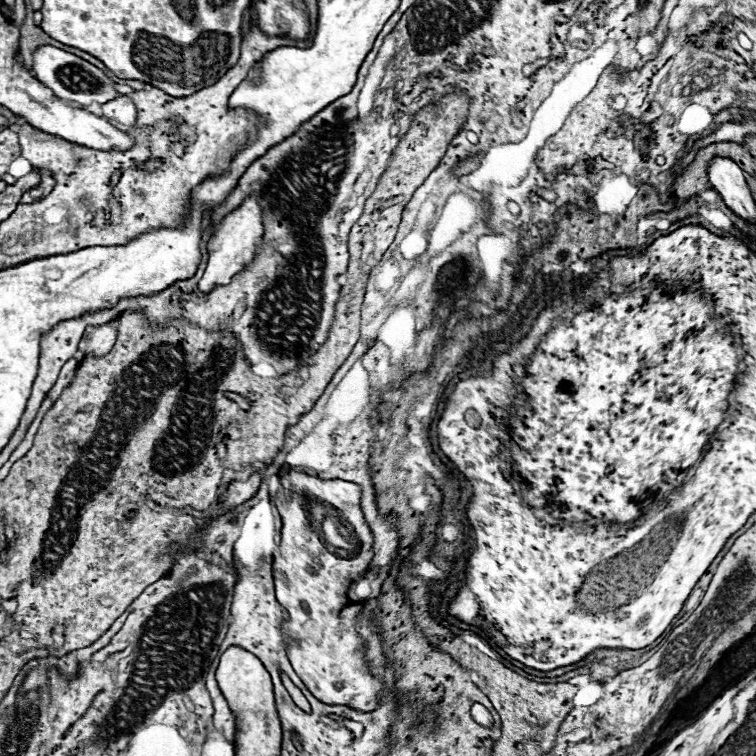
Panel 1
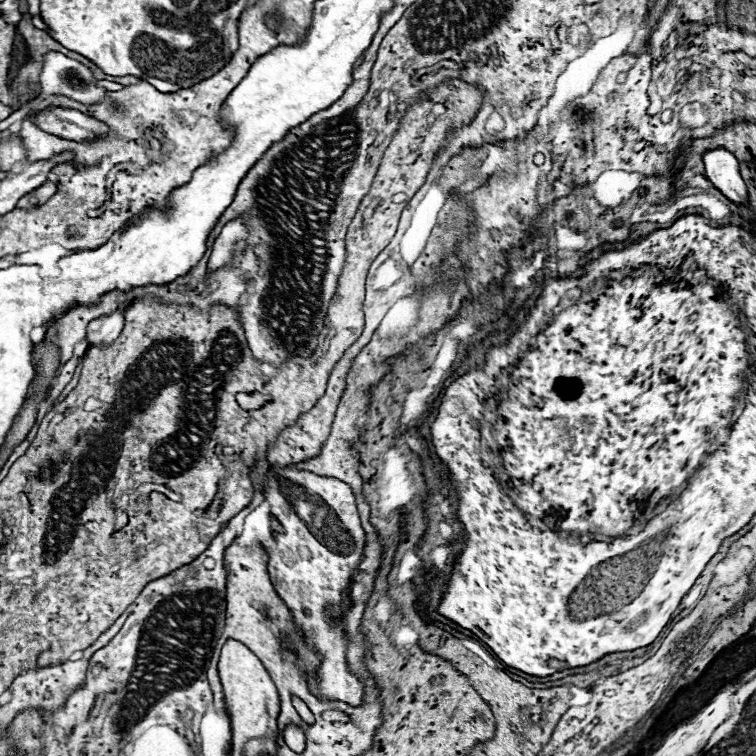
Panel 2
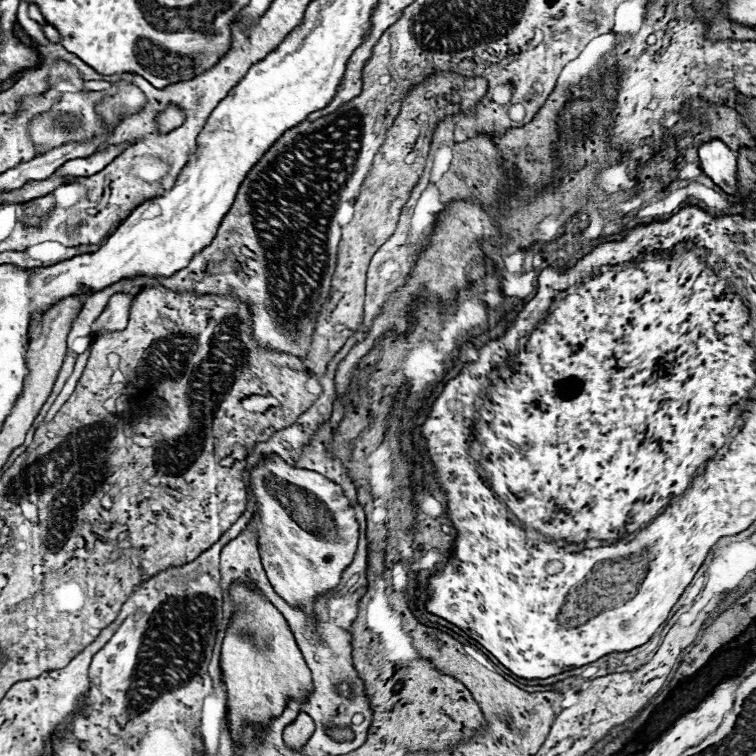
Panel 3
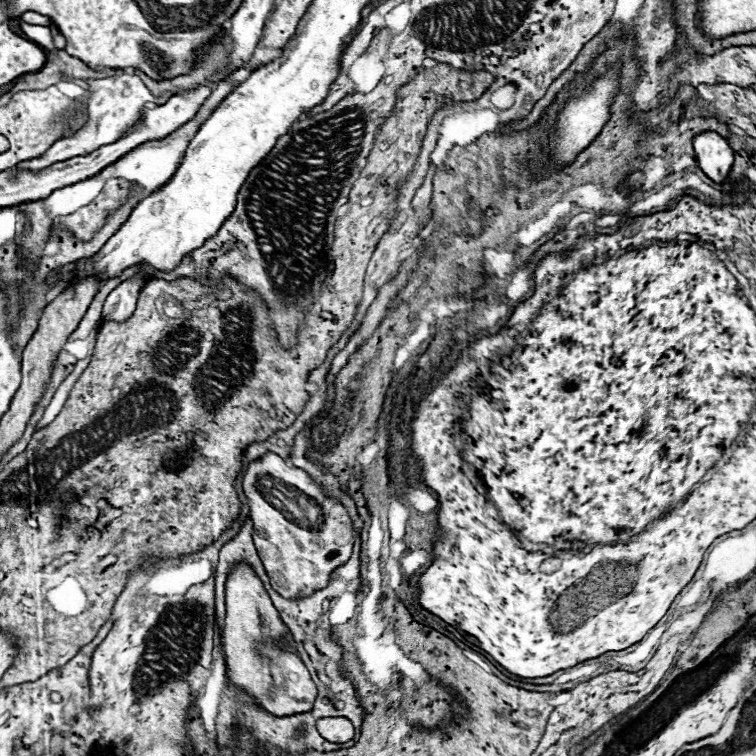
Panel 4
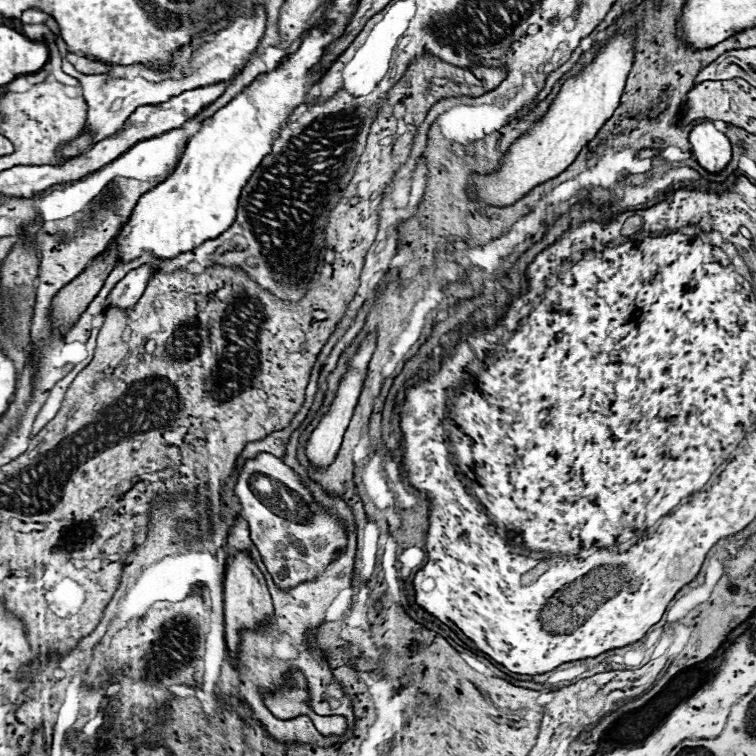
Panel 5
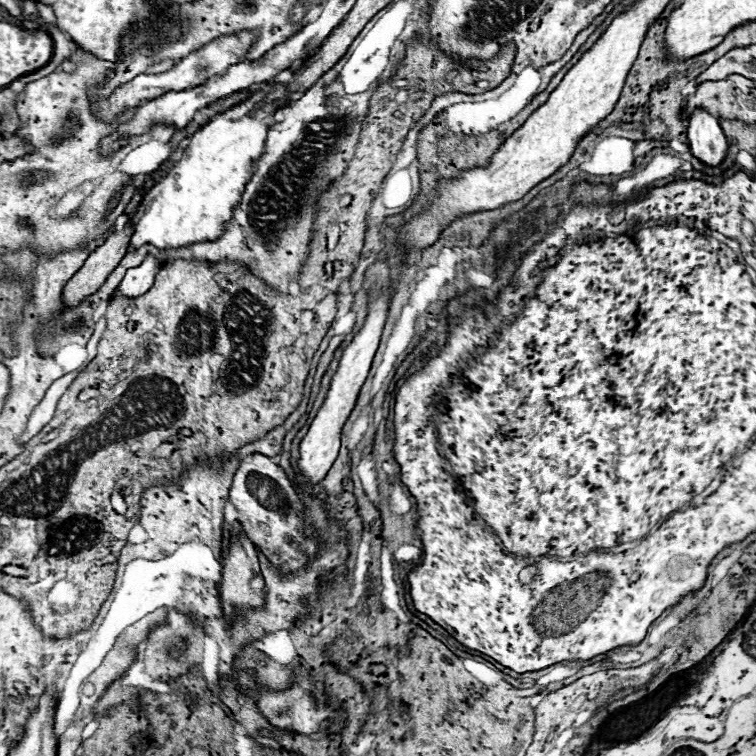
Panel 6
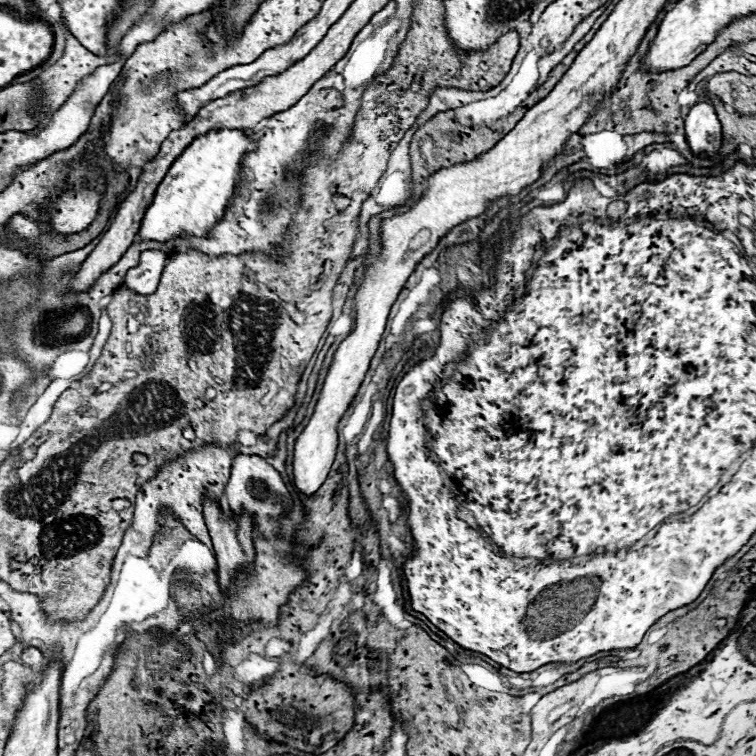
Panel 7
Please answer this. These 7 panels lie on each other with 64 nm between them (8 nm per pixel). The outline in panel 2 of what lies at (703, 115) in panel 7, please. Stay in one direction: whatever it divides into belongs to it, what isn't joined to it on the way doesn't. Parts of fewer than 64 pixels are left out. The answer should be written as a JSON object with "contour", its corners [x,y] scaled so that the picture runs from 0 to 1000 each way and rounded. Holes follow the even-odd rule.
{"contour":[[[944,196],[929,206],[934,220],[934,235],[968,267],[987,270],[987,246],[979,233],[976,212],[958,196]]]}

